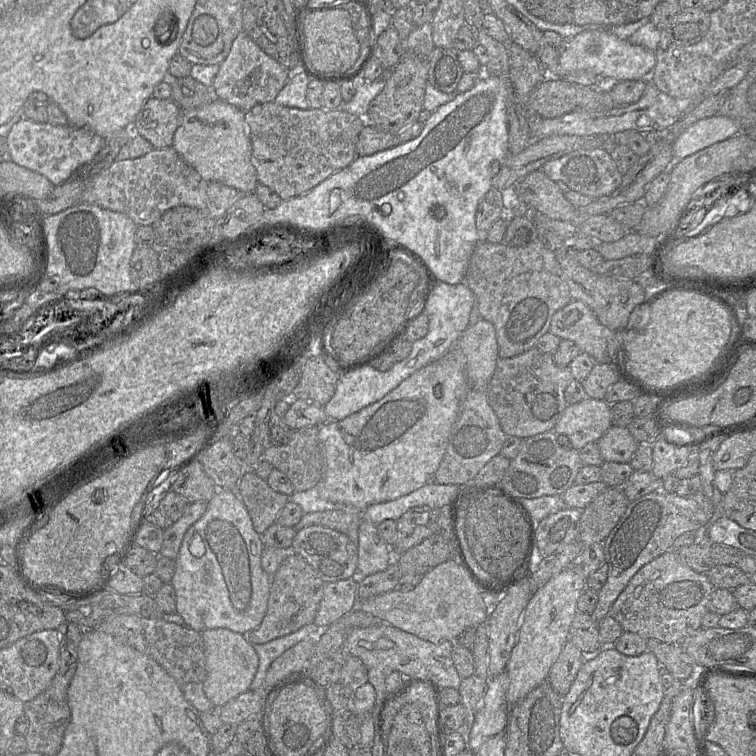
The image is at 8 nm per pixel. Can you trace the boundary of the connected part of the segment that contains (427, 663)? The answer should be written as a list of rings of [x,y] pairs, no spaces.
[[[384,622],[377,626],[356,627],[349,630],[342,647],[348,654],[358,657],[366,667],[368,681],[373,685],[376,693],[375,705],[371,716],[379,736],[383,731],[383,706],[390,696],[386,690],[386,677],[393,671],[399,671],[409,680],[426,681],[436,688],[458,689],[461,678],[452,660],[452,650],[455,644],[458,644],[457,638],[455,640],[432,643]]]

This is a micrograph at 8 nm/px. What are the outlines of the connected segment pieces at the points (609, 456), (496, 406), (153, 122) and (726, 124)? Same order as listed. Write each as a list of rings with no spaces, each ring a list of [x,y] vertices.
[[[611,426],[597,441],[604,462],[630,463],[638,447],[626,427]]]
[[[532,347],[511,358],[498,358],[485,393],[504,434],[526,439],[553,431],[567,407],[564,391],[572,379],[568,366],[557,366],[553,354]]]
[[[150,97],[138,112],[131,132],[145,138],[153,148],[171,147],[180,121],[181,109],[171,98]]]
[[[725,115],[701,119],[685,129],[674,141],[673,163],[697,153],[715,143],[740,133],[740,124]]]

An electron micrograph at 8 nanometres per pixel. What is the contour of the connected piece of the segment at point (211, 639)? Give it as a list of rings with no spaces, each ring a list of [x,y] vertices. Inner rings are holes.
[[[207,629],[200,634],[204,645],[206,664],[203,690],[214,706],[221,707],[249,689],[258,668],[258,655],[246,636],[229,629]]]

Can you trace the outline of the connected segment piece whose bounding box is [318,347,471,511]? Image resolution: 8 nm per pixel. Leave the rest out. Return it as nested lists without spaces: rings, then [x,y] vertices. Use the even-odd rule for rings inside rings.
[[[453,347],[439,360],[422,367],[403,380],[395,389],[390,391],[379,401],[364,407],[360,411],[353,413],[342,420],[327,420],[325,423],[319,425],[318,439],[323,458],[323,479],[320,496],[341,505],[341,507],[363,511],[369,505],[394,500],[421,488],[430,481],[433,481],[433,475],[438,469],[445,454],[451,428],[458,418],[460,403],[465,399],[470,389],[471,387],[465,375],[465,358],[457,348]]]

